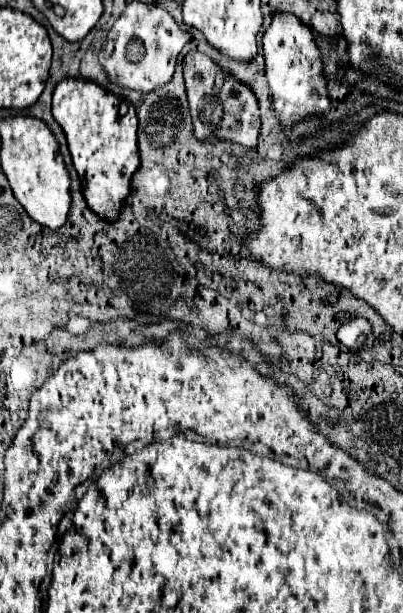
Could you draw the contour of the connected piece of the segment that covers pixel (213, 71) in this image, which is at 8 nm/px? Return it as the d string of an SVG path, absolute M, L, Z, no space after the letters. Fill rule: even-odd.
M189 52L183 58L183 74L193 118L193 136L201 142L225 140L241 144L245 148L255 148L261 126L255 94L247 86L223 74L219 66L205 66L205 54L201 52Z

